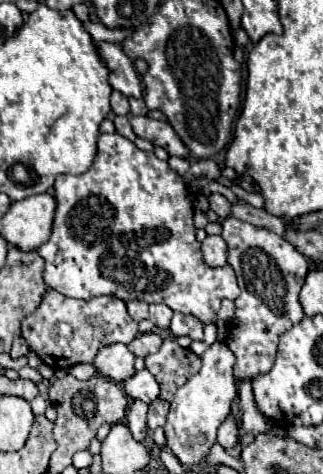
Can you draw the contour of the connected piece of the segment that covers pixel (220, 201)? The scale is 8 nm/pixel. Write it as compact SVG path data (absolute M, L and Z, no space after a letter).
M212 193L210 197L208 197L208 201L210 201L210 209L218 215L218 217L230 217L230 209L232 209L232 203L224 197L224 195L220 195L220 193Z

